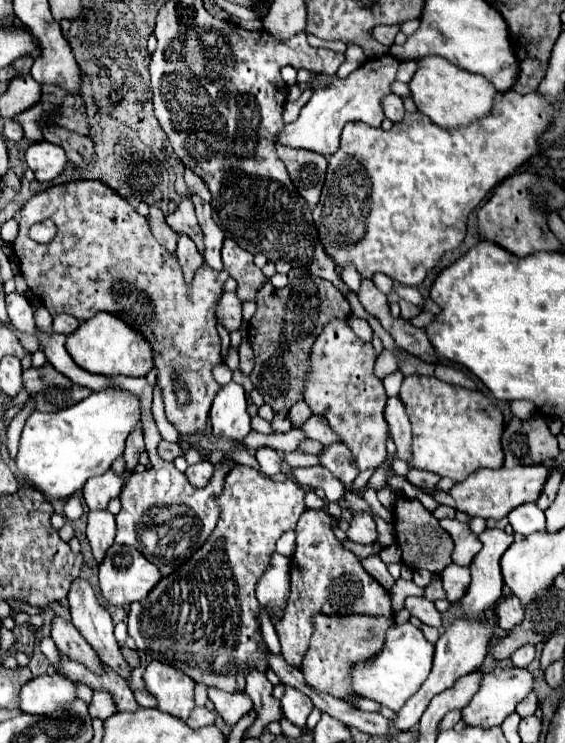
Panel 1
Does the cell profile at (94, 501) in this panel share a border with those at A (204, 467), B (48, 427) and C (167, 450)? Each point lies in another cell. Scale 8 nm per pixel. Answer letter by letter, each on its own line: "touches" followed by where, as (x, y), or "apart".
A: apart
B: touches (94, 476)
C: apart

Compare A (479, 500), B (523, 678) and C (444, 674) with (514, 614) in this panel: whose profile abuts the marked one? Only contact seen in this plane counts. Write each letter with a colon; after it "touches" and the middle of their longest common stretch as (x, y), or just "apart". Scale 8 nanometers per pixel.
A: apart
B: apart
C: touches (495, 616)

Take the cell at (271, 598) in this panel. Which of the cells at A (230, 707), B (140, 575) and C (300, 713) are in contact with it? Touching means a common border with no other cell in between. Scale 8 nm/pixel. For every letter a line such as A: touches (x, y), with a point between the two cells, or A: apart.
A: apart
B: apart
C: apart

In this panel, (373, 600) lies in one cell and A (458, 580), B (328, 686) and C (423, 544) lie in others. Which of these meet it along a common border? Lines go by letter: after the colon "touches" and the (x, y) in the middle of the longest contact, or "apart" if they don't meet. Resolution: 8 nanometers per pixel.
A: apart
B: touches (338, 616)
C: apart

